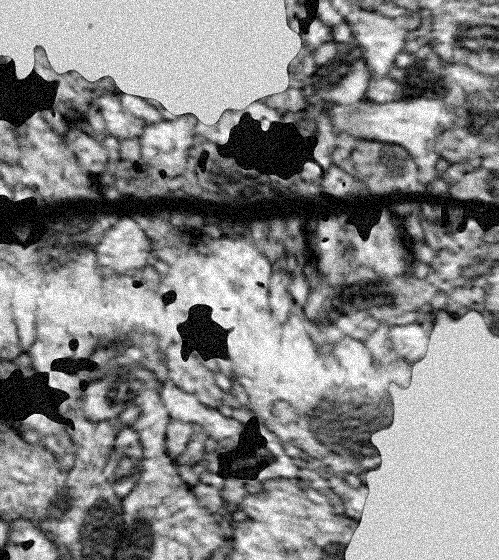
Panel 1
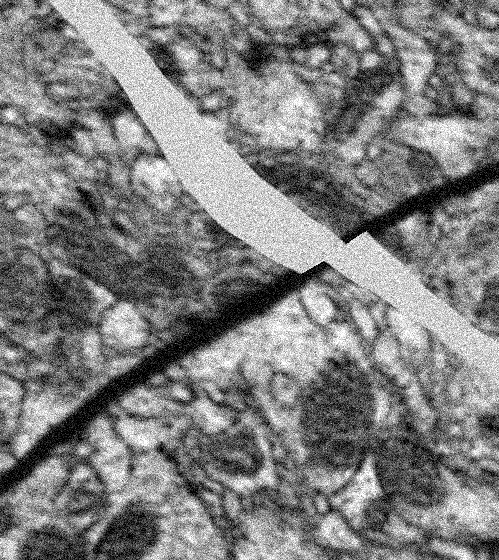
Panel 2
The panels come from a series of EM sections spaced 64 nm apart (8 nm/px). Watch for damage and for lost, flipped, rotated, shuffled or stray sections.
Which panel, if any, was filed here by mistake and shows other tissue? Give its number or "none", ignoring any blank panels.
none

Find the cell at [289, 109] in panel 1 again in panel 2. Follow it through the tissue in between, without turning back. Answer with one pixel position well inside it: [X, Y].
[329, 94]

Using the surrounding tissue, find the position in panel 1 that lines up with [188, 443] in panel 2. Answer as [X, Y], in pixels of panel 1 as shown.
[193, 447]

